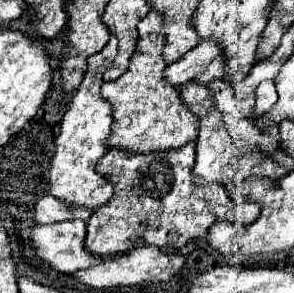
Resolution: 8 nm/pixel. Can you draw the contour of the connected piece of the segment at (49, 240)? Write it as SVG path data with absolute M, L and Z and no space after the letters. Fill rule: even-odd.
M59 221L51 225L35 225L31 229L29 241L35 255L59 273L75 273L83 267L93 267L105 257L93 257L83 247L85 221Z

